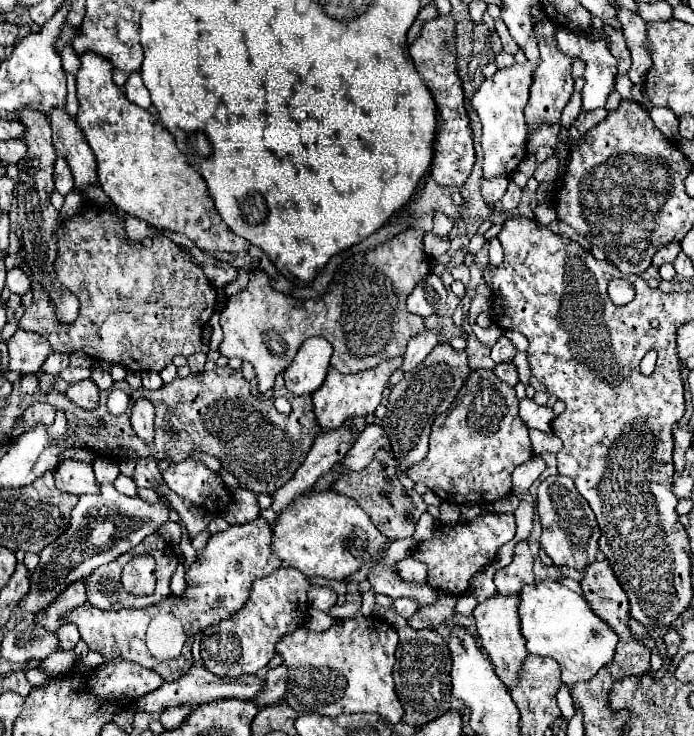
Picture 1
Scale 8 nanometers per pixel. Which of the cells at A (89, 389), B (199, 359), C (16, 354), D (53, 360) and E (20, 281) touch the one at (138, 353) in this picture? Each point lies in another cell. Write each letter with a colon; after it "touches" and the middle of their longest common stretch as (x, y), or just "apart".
A: apart
B: touches (193, 353)
C: touches (39, 334)
D: touches (61, 352)
E: touches (26, 274)

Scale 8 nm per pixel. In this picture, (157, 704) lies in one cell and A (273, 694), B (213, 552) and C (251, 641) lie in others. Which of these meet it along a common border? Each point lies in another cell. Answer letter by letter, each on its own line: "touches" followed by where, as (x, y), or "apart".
A: touches (259, 689)
B: touches (182, 674)
C: touches (226, 676)

